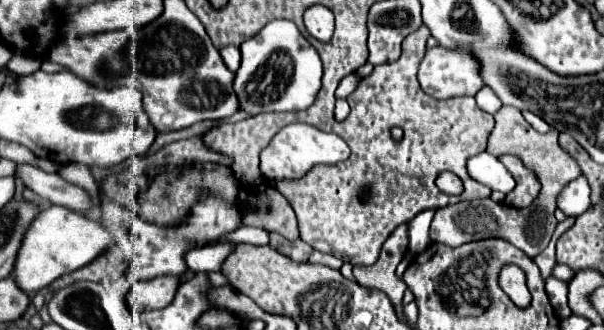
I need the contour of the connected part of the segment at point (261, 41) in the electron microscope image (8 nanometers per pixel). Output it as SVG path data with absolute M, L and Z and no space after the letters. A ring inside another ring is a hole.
M274 20L267 23L239 49L241 67L235 73L235 93L241 101L243 111L251 115L269 111L299 111L315 103L321 89L322 62L316 49L302 36L292 21ZM280 51L288 55L273 53Z

